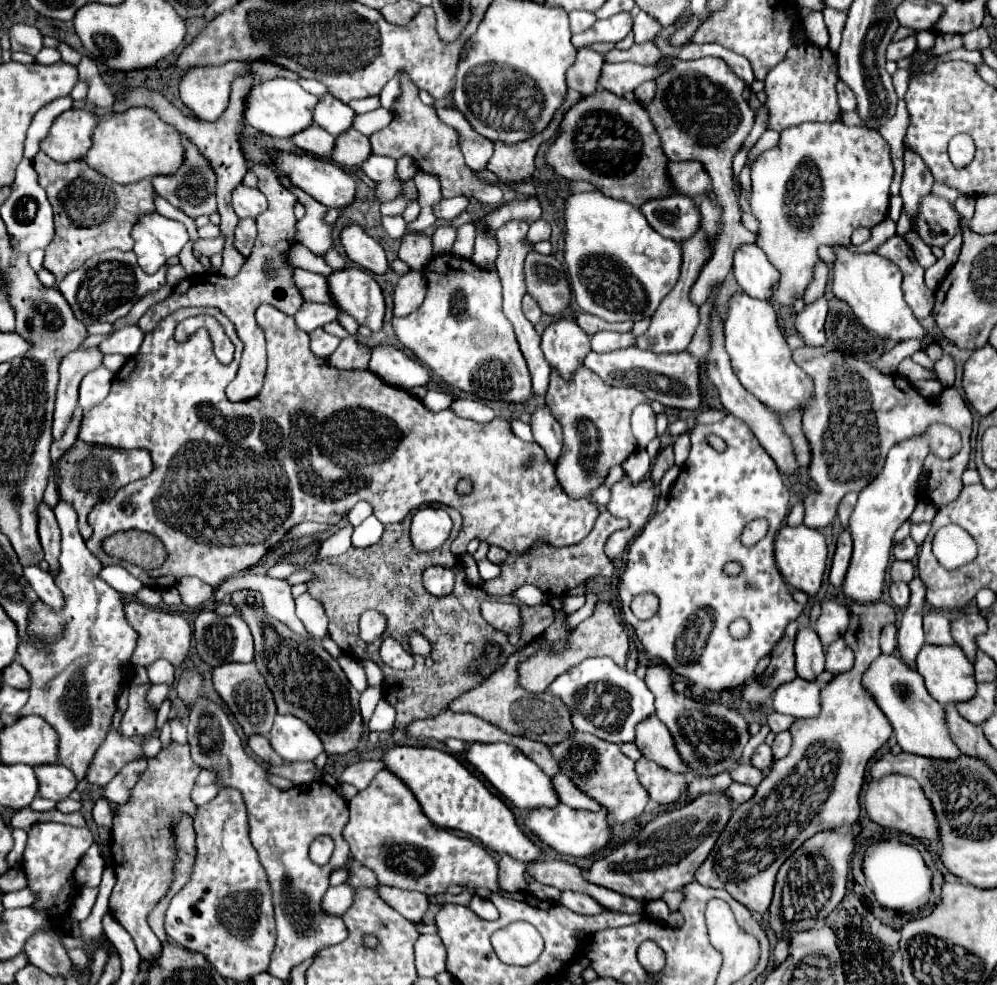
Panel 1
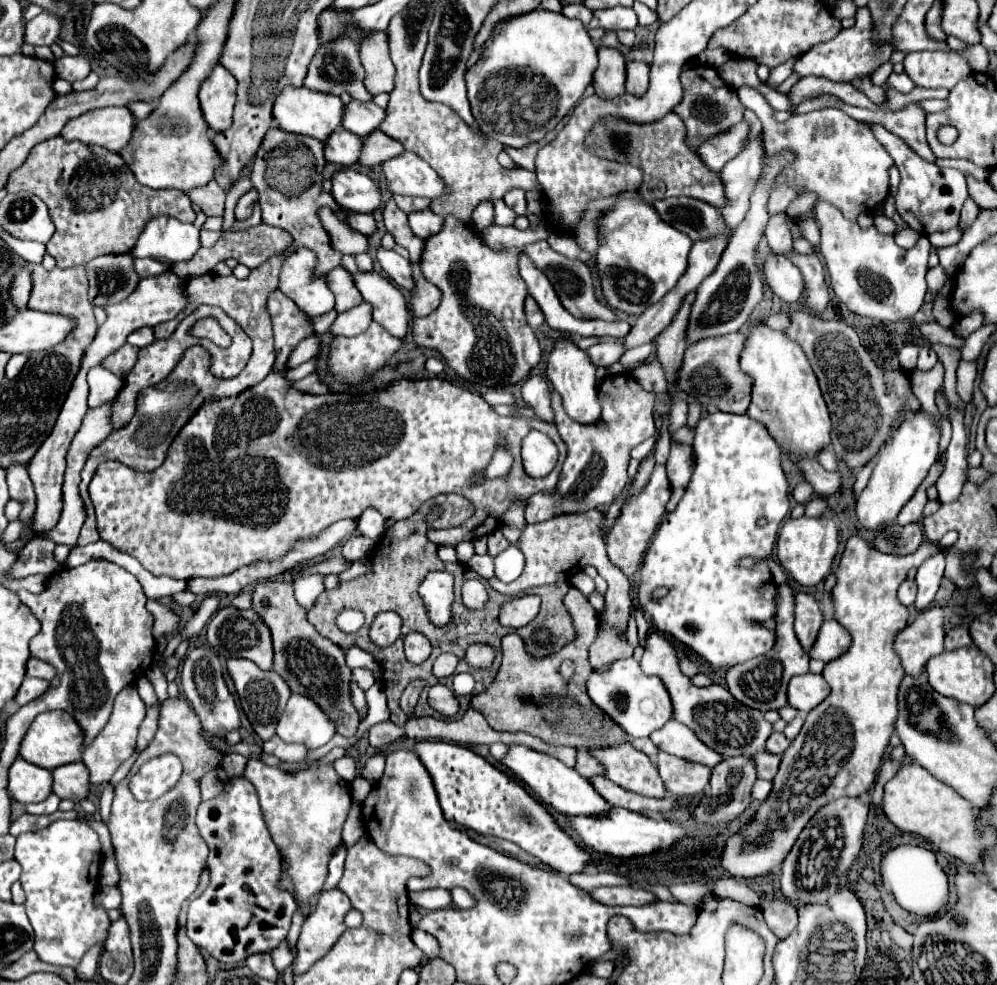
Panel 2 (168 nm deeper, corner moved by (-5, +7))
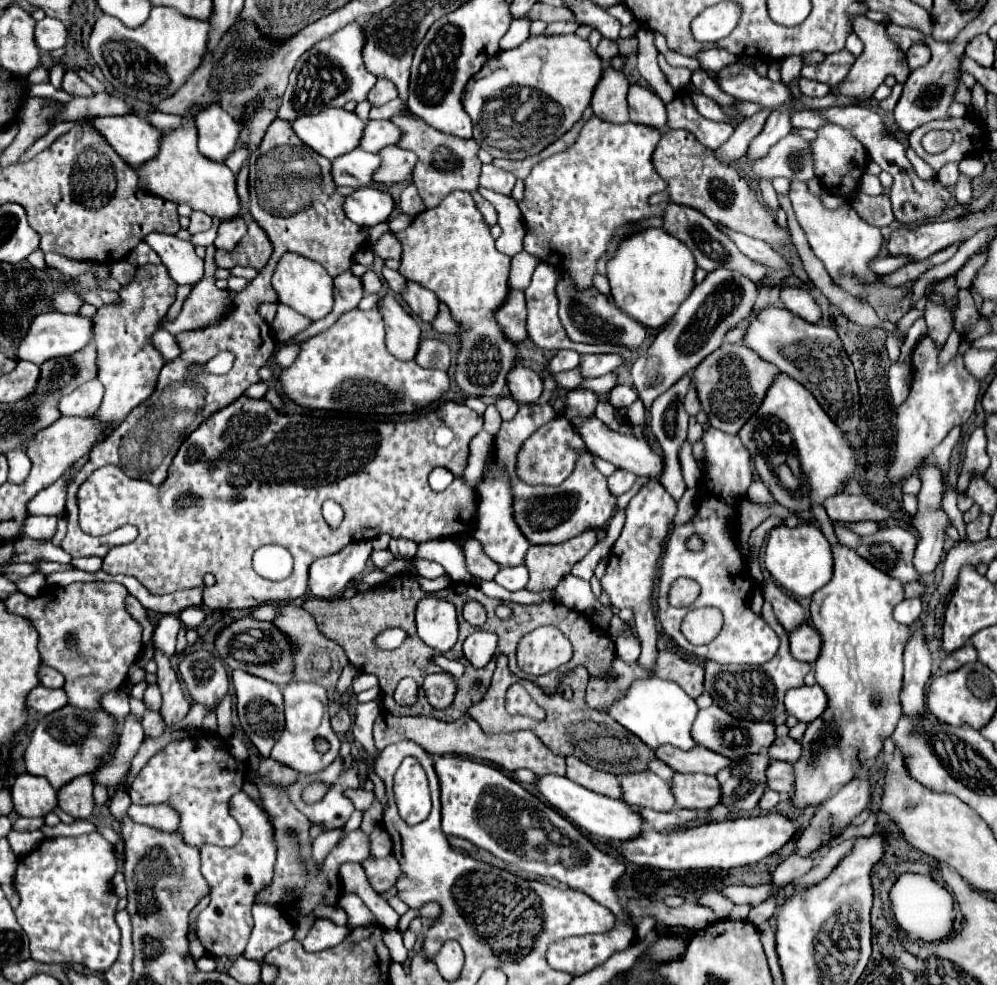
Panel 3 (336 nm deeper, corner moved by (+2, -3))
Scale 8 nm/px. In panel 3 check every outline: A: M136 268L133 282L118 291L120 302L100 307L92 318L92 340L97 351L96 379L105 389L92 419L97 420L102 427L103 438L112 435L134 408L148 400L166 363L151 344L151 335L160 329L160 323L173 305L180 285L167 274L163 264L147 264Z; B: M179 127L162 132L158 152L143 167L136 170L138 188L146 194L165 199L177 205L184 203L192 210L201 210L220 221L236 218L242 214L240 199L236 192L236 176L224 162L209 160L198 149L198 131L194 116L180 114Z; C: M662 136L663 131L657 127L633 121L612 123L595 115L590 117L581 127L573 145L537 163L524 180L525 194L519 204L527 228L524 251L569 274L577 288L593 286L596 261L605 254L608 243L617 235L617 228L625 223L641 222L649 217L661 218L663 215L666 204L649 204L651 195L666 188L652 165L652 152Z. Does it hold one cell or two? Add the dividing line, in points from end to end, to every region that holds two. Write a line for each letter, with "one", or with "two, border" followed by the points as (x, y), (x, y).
A: one
B: one
C: one

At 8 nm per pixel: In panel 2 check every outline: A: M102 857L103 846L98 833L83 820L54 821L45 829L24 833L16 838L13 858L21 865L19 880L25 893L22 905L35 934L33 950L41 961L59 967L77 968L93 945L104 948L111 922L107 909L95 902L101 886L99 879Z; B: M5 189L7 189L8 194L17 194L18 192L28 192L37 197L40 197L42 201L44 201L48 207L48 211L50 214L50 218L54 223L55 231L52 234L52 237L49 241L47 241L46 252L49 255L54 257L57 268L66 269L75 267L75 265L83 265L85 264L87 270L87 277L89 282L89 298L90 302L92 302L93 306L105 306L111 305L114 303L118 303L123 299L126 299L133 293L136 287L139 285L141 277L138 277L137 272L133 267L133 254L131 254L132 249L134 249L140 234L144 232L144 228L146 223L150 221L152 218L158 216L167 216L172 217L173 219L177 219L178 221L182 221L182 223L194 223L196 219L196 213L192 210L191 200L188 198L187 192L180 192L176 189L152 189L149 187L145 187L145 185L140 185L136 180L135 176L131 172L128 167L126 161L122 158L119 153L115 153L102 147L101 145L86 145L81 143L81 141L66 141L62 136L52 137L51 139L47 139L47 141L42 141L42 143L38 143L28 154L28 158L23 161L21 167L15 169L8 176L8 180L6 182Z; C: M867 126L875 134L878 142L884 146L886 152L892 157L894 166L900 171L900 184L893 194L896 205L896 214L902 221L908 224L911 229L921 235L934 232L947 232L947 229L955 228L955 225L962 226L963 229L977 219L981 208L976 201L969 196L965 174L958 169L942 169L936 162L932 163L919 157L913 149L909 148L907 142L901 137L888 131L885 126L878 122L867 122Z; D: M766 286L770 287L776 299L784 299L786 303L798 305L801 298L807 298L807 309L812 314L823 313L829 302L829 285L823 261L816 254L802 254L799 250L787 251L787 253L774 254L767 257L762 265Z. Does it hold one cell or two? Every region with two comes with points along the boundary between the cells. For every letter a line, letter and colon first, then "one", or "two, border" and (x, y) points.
A: one
B: two, border (130, 253), (100, 254), (85, 264)
C: two, border (969, 196), (961, 205), (959, 223)
D: two, border (782, 255), (802, 275), (804, 279), (804, 296)

